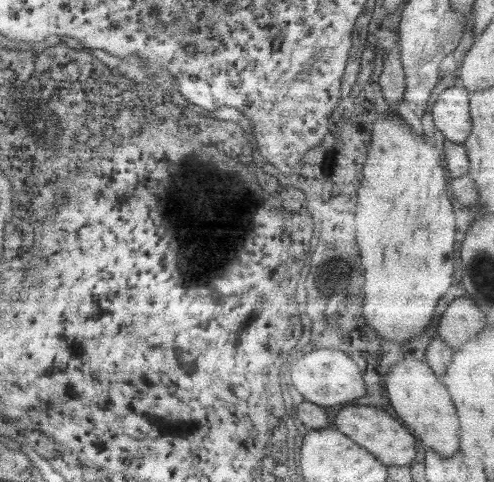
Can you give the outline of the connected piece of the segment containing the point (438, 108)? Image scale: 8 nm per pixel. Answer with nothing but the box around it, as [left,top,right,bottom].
[432,85,471,144]

